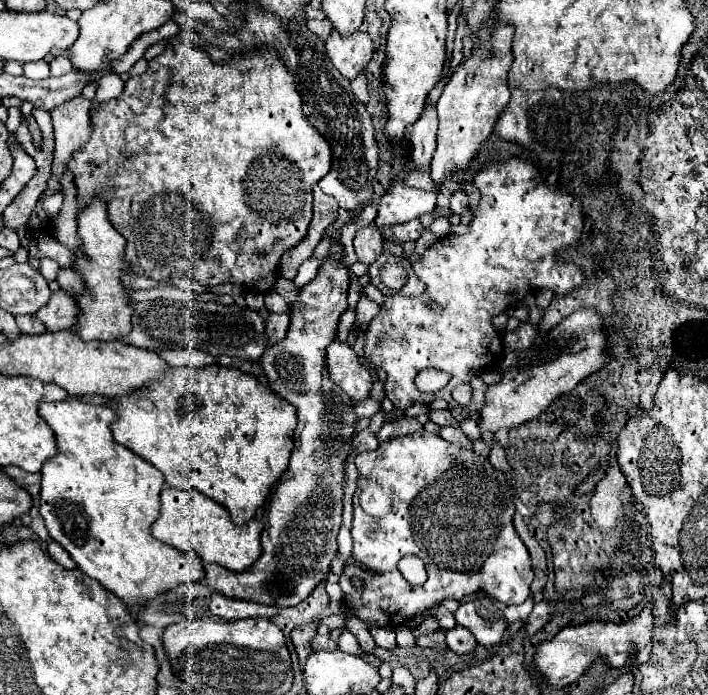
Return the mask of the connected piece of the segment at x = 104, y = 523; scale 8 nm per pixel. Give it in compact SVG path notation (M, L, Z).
M69 395L65 401L41 403L39 415L47 421L57 439L57 455L47 459L41 469L39 513L45 519L51 539L71 555L77 567L131 605L143 603L179 583L201 581L205 571L197 553L181 553L149 533L151 523L159 517L159 493L165 485L165 477L131 449L113 441L109 425L117 419L117 413L107 405L83 403Z

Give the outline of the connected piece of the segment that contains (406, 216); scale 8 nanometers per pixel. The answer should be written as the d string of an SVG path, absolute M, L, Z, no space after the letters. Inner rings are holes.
M395 181L389 191L379 201L379 213L373 221L377 229L393 227L405 221L411 221L423 213L429 213L435 209L437 193L419 191L405 187L401 181Z

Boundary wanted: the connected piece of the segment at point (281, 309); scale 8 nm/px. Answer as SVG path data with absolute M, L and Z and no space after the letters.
M273 291L264 296L265 307L273 313L284 313L288 310L286 301L280 301L280 295Z

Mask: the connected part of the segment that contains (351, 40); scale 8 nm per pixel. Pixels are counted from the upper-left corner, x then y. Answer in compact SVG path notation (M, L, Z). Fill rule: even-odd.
M335 29L325 41L327 57L345 79L355 79L373 55L373 41L365 31L357 31L349 37L341 37Z

